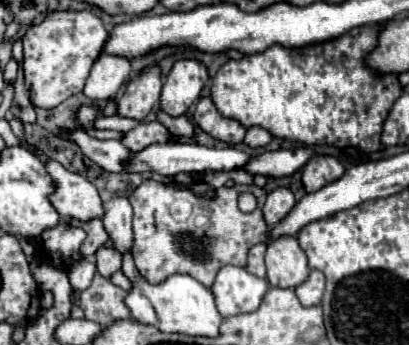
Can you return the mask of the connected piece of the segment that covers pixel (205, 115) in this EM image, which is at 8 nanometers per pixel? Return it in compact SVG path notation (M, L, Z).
M200 97L198 107L194 111L194 121L198 123L198 127L204 133L212 135L214 139L232 143L232 145L242 143L242 139L246 135L246 129L238 121L228 119L228 117L218 113L218 109L214 107L210 97Z

